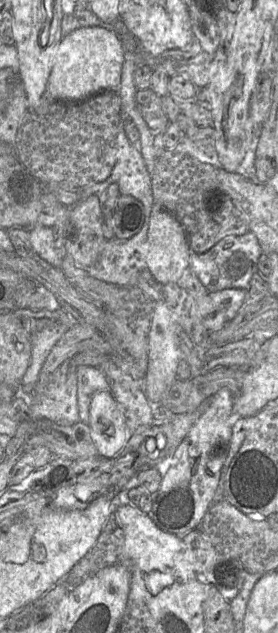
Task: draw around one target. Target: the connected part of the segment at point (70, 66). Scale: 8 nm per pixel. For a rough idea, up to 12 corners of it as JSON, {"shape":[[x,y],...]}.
{"shape":[[110,29],[64,36],[46,97],[78,102],[121,82]]}

